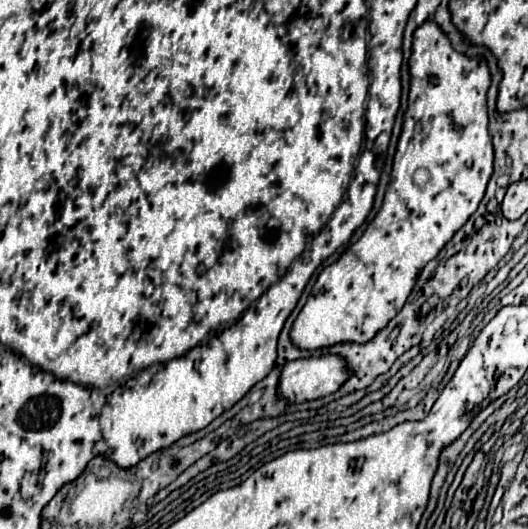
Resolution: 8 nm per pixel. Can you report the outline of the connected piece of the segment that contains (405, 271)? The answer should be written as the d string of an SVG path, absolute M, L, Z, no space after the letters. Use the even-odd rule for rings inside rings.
M428 21L414 33L410 75L410 105L404 115L404 129L394 157L392 181L388 185L382 209L366 227L360 241L356 241L334 265L326 267L318 275L312 293L308 295L308 301L298 313L290 331L292 343L300 349L314 351L344 341L368 343L390 323L390 319L398 315L424 265L440 253L440 249L478 209L484 197L492 175L494 157L492 139L488 133L486 93L490 87L490 69L486 61L472 61L466 55L454 51L444 31L440 31L436 23ZM418 167L426 167L430 171L430 181L424 187L412 183L412 173Z

